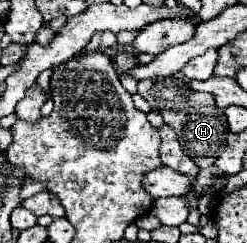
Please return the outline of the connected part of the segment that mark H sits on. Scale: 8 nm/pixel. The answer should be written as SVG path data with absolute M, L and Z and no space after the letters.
M168 76L168 78L150 78L138 82L138 94L146 98L154 112L158 112L168 126L172 126L178 134L178 140L184 148L184 152L200 166L210 168L214 160L222 154L224 142L228 136L228 122L224 116L224 110L220 110L208 92L196 92L180 78Z

